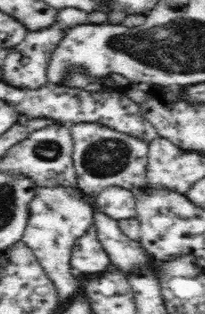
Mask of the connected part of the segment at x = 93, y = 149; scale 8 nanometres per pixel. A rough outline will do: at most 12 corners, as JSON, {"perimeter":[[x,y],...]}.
{"perimeter":[[96,122],[68,128],[77,187],[146,186],[148,143]]}

